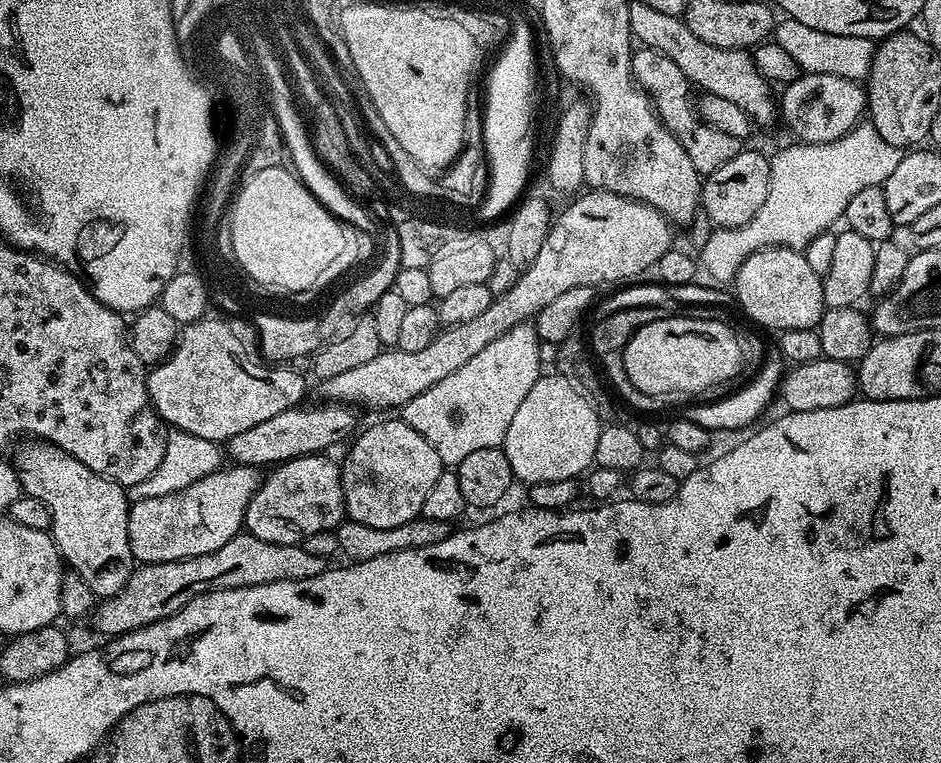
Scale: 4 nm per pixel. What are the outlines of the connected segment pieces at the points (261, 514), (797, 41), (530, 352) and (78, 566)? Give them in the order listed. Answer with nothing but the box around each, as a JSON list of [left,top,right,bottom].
[[243,455,345,544],[772,17,876,82],[402,322,542,466],[14,439,134,599]]

